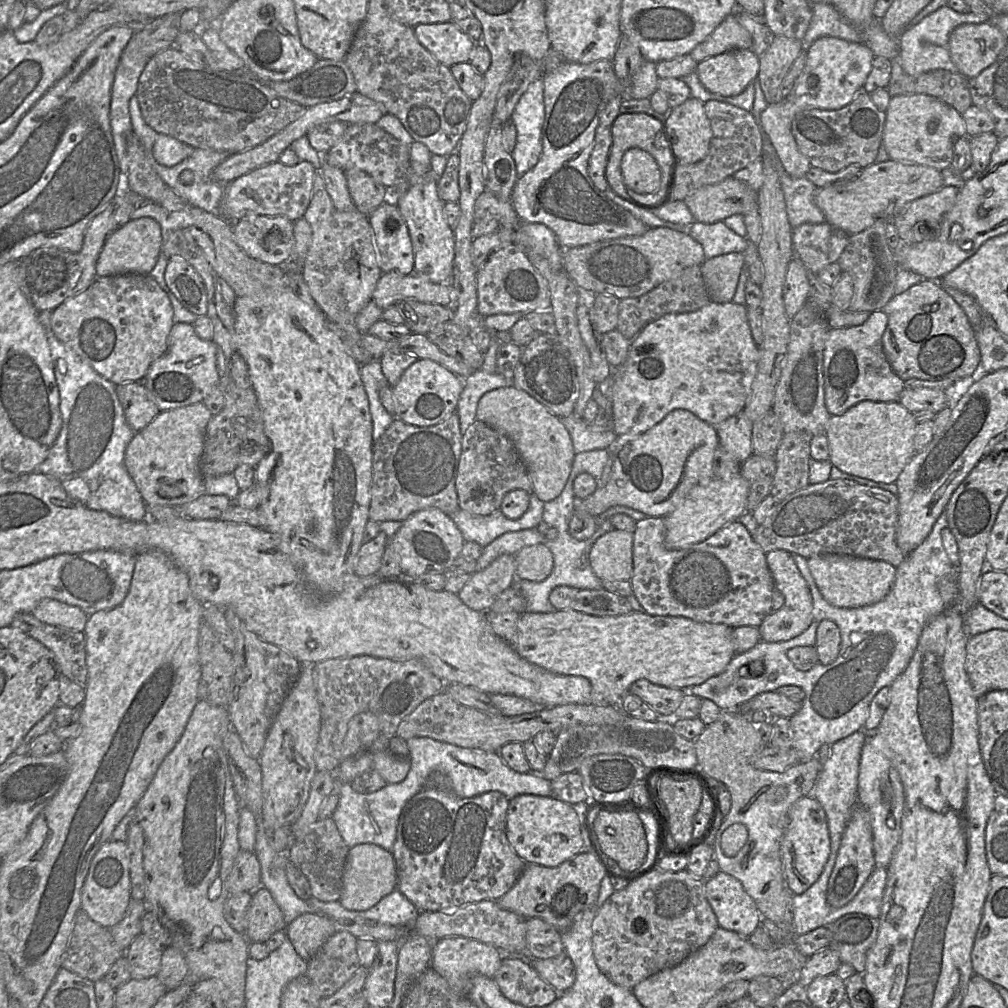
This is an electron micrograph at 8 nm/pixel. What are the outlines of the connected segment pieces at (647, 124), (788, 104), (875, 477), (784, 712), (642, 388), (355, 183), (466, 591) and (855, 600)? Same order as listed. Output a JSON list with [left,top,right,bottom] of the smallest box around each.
[[605,113,672,201],[760,36,874,178],[826,401,915,483],[738,691,802,718],[610,301,759,435],[345,168,392,216],[457,554,515,612],[808,554,896,608]]

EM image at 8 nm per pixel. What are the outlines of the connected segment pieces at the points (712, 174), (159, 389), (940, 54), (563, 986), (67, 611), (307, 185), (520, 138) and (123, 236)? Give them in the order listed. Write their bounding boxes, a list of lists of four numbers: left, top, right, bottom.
[[670,100,763,200],[142,324,219,411],[897,5,989,75],[530,951,576,993],[31,598,88,632],[220,160,317,222],[511,79,544,177],[96,217,161,276]]

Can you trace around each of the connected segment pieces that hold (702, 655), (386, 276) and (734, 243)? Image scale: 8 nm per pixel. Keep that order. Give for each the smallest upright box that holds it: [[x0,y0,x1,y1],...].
[[512,610,736,706],[372,271,455,309],[689,221,748,259]]

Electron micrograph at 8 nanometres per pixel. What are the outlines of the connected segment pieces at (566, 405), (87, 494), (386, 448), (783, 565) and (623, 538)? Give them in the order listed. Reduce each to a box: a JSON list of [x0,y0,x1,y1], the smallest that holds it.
[[512,325,578,418],[37,310,146,522],[369,412,462,523],[759,550,814,643],[590,529,634,581]]

